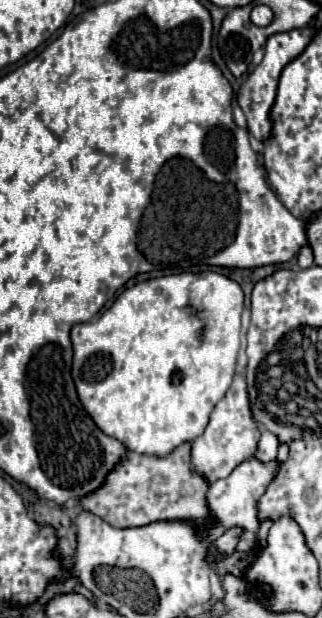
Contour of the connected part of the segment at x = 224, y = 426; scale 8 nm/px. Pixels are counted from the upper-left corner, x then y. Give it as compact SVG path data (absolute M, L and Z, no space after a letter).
M234 378L226 396L216 404L210 422L202 436L192 442L192 466L200 472L208 482L218 478L226 478L240 462L250 458L258 446L260 430L250 416L250 404L246 400L246 382L244 378Z

